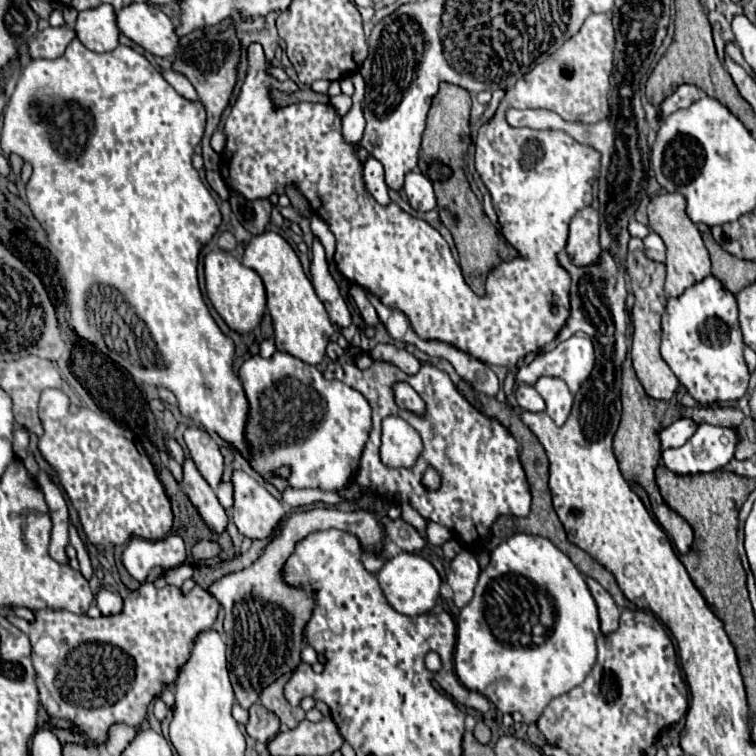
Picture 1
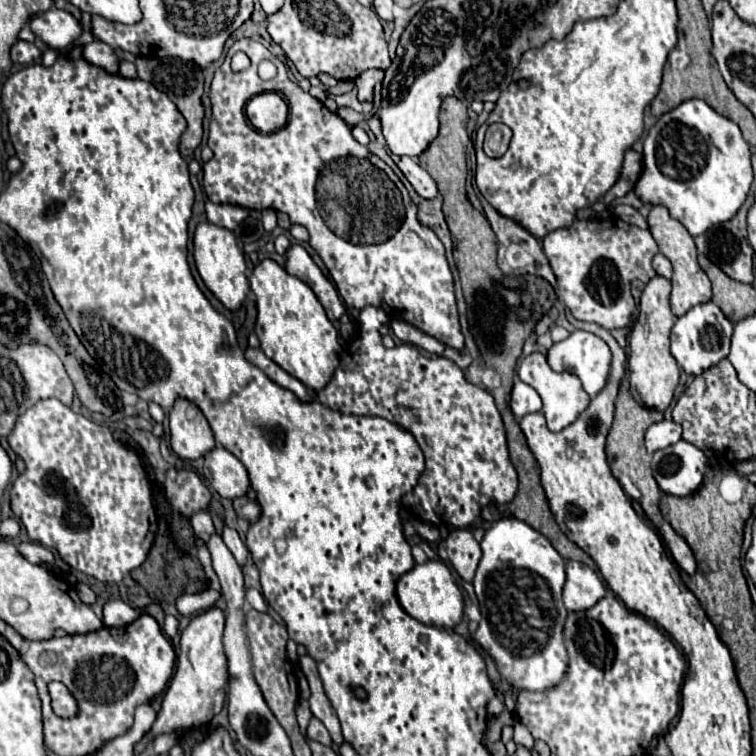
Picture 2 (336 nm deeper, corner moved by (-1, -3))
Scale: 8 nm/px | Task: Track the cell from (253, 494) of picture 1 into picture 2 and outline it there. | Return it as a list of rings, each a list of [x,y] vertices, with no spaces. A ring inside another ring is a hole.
[[[217,446],[209,454],[205,454],[205,458],[207,460],[203,464],[203,472],[205,476],[209,476],[209,484],[221,498],[233,500],[247,494],[247,490],[251,488],[249,474],[229,450]]]

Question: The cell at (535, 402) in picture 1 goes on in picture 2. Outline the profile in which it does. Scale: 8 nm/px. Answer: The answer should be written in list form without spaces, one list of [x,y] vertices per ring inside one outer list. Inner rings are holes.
[[[515,380],[513,392],[511,392],[511,410],[513,410],[517,420],[523,418],[525,414],[539,412],[541,410],[541,398],[539,398],[537,390],[527,386],[521,380]]]

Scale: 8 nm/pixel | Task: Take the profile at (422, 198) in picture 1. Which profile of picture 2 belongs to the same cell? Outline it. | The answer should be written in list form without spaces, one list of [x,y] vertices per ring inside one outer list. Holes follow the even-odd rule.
[[[401,156],[399,162],[397,162],[399,170],[405,174],[405,178],[411,182],[411,186],[415,188],[415,192],[421,196],[421,198],[435,198],[437,196],[437,184],[435,180],[429,176],[427,170],[423,170],[419,166],[419,162],[415,158],[409,158],[409,156]]]

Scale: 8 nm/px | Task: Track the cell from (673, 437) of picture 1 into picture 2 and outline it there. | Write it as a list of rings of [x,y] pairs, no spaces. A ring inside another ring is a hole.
[[[663,420],[663,422],[657,422],[655,426],[649,426],[645,436],[645,446],[647,446],[647,452],[653,454],[679,440],[681,440],[681,426],[673,420]]]

